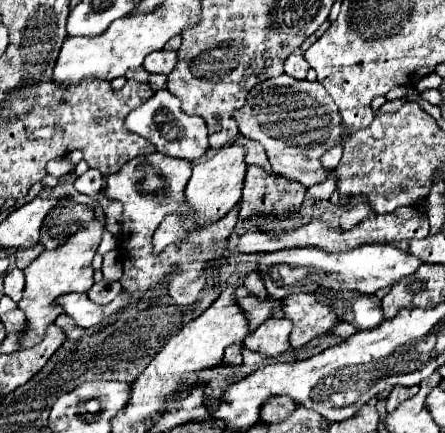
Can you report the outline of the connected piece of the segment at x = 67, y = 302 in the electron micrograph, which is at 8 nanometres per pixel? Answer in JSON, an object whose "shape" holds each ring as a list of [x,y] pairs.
{"shape":[[[122,291],[112,303],[108,305],[96,305],[88,299],[86,293],[66,293],[60,299],[56,299],[56,305],[64,309],[64,315],[74,319],[74,323],[82,329],[98,325],[102,319],[118,313],[128,303],[128,291]]]}

